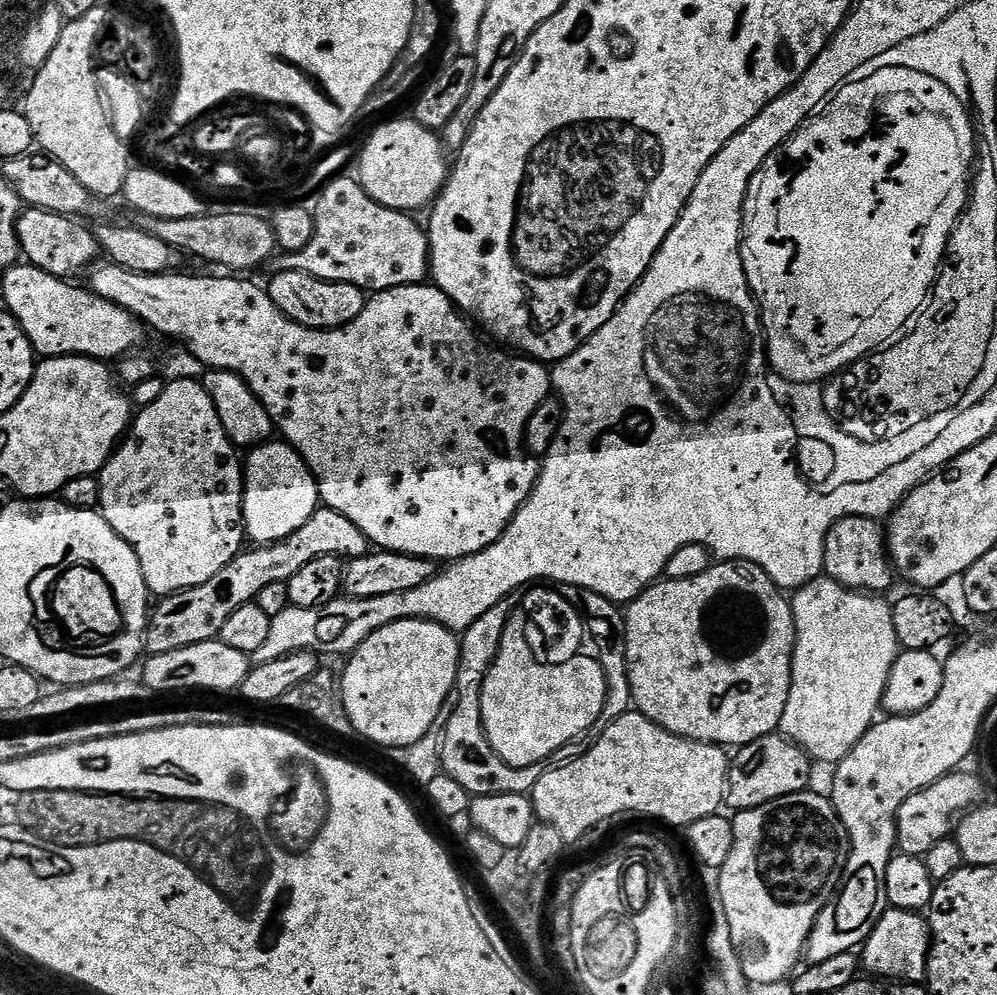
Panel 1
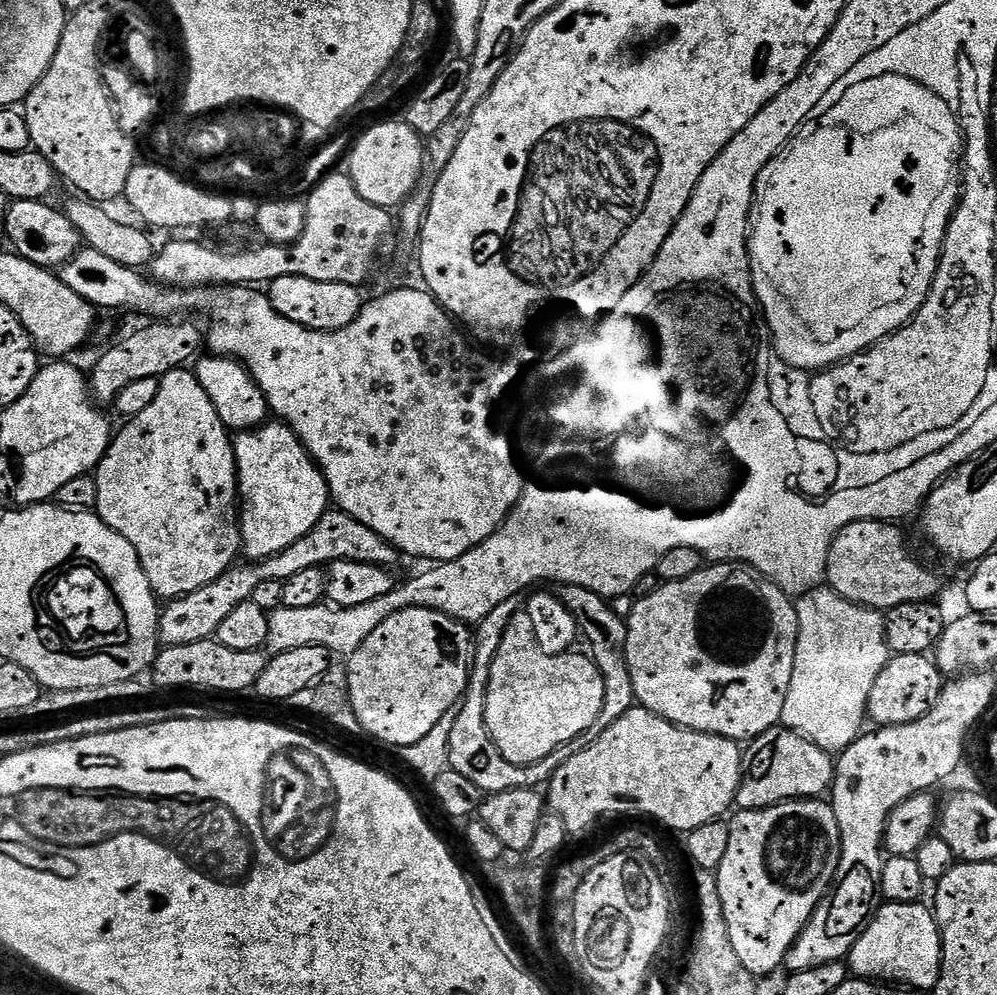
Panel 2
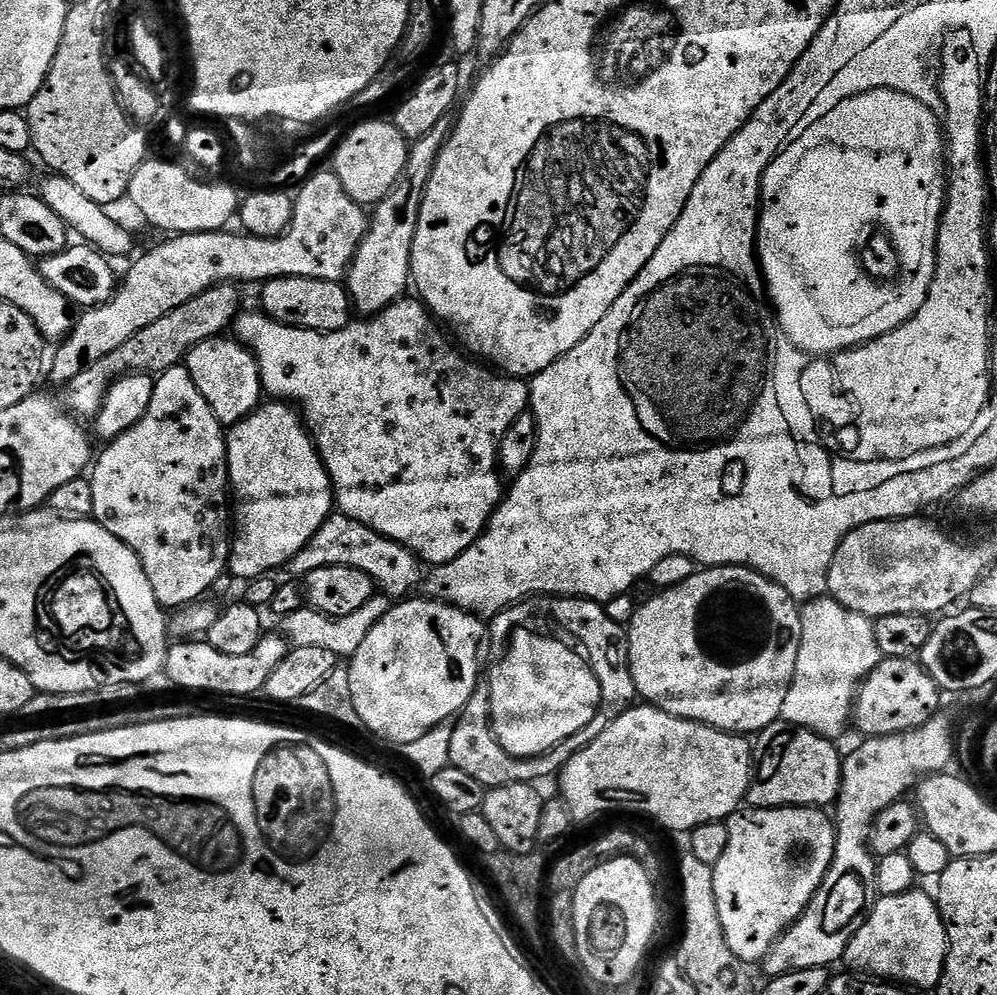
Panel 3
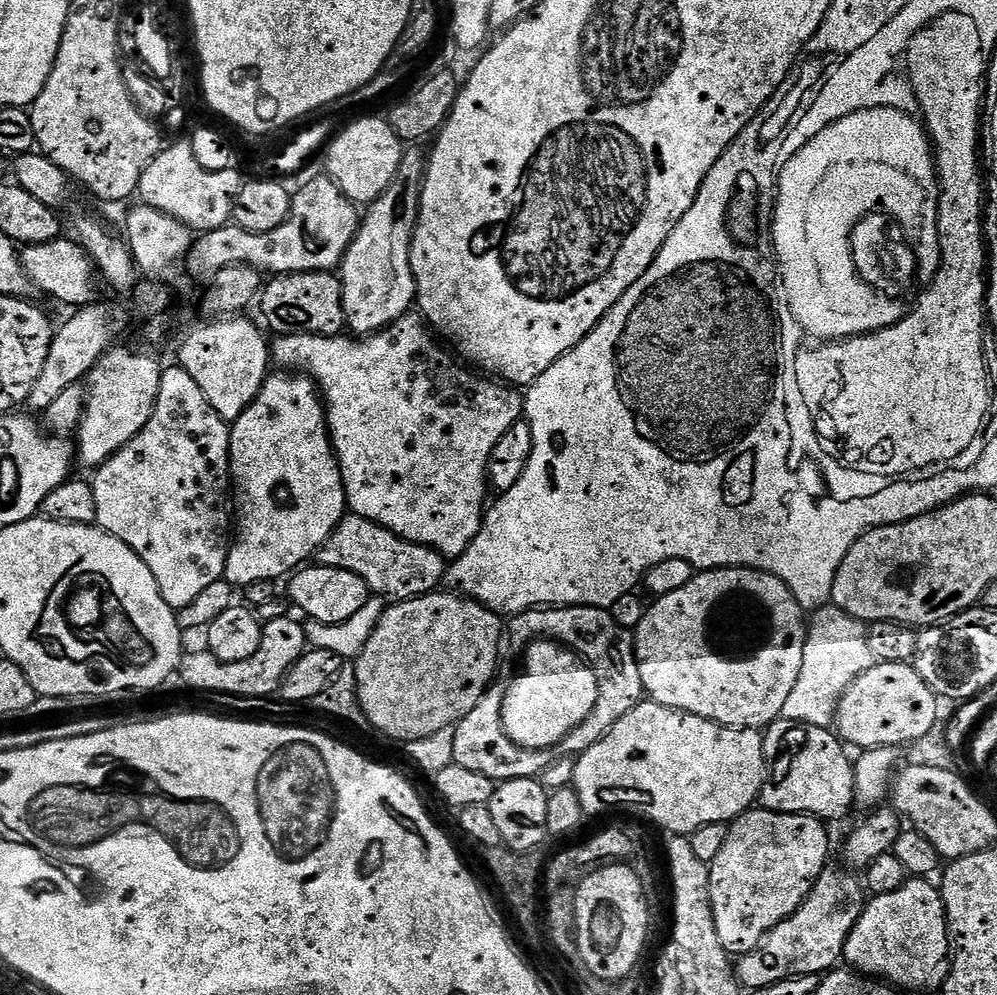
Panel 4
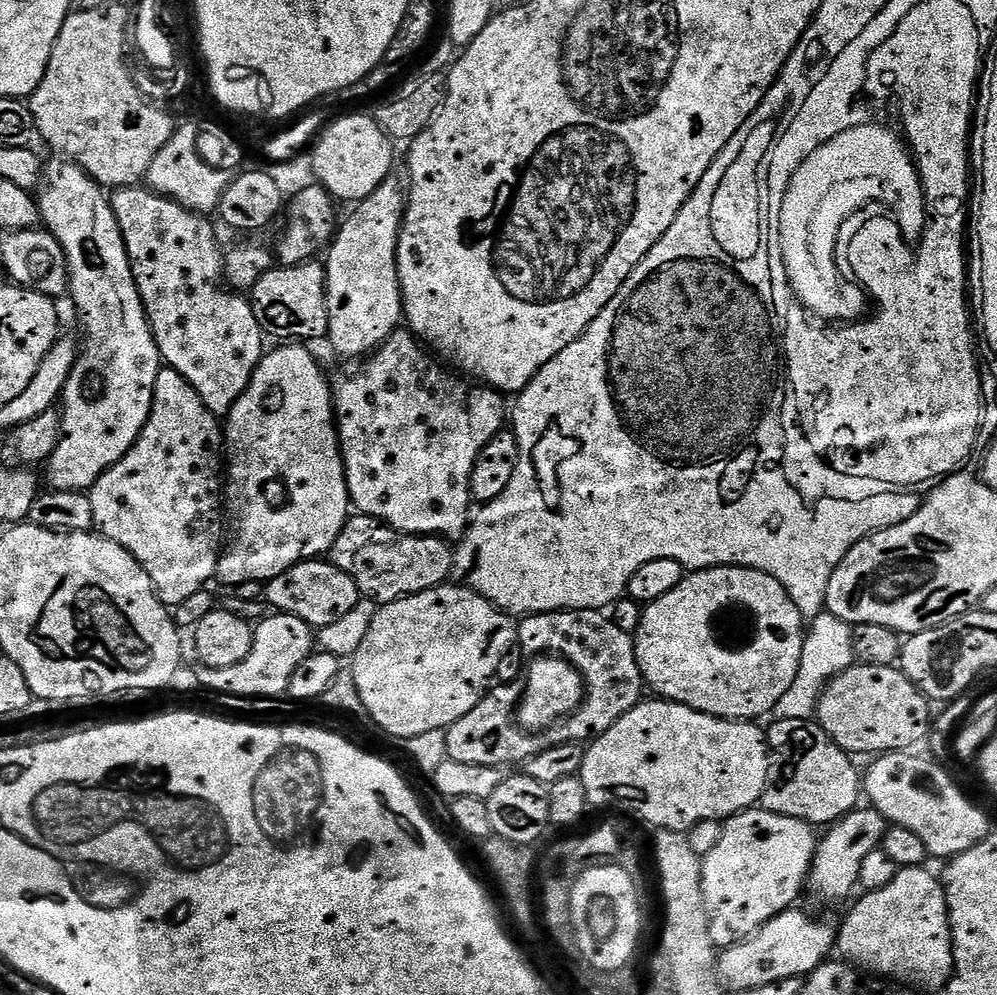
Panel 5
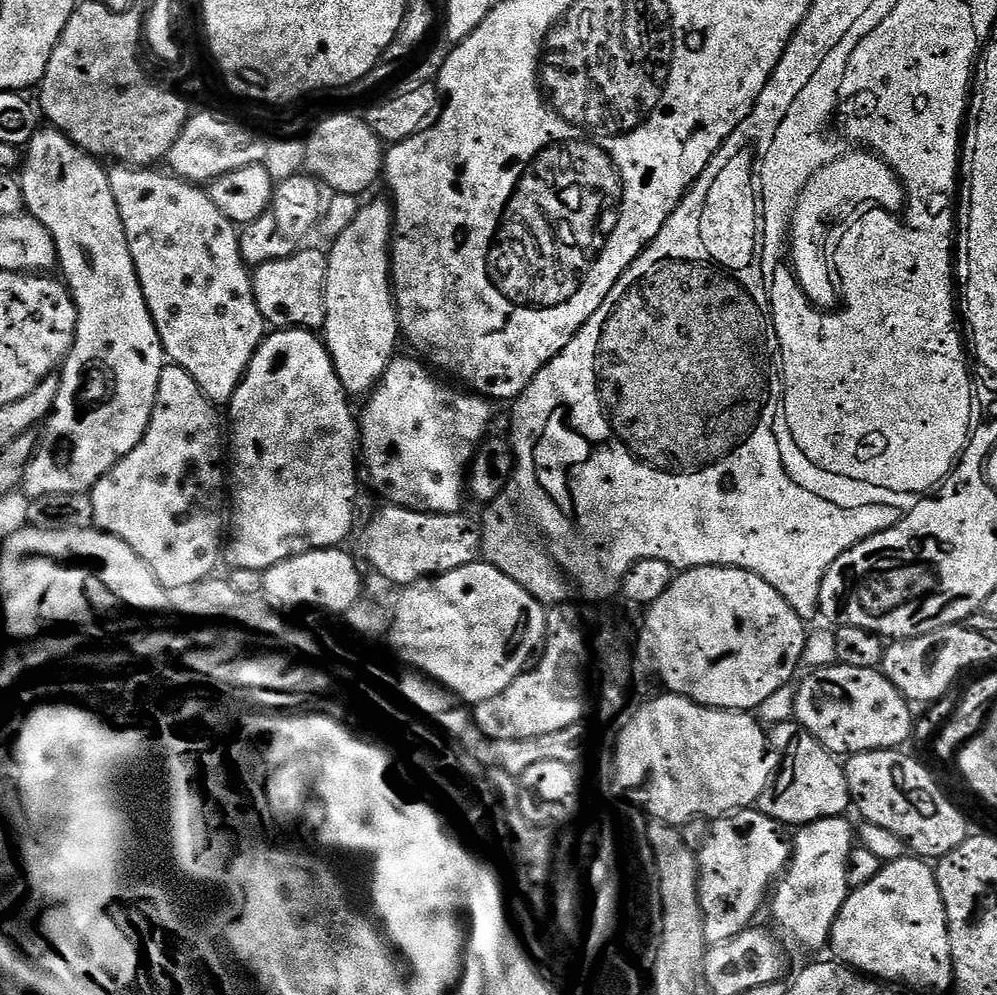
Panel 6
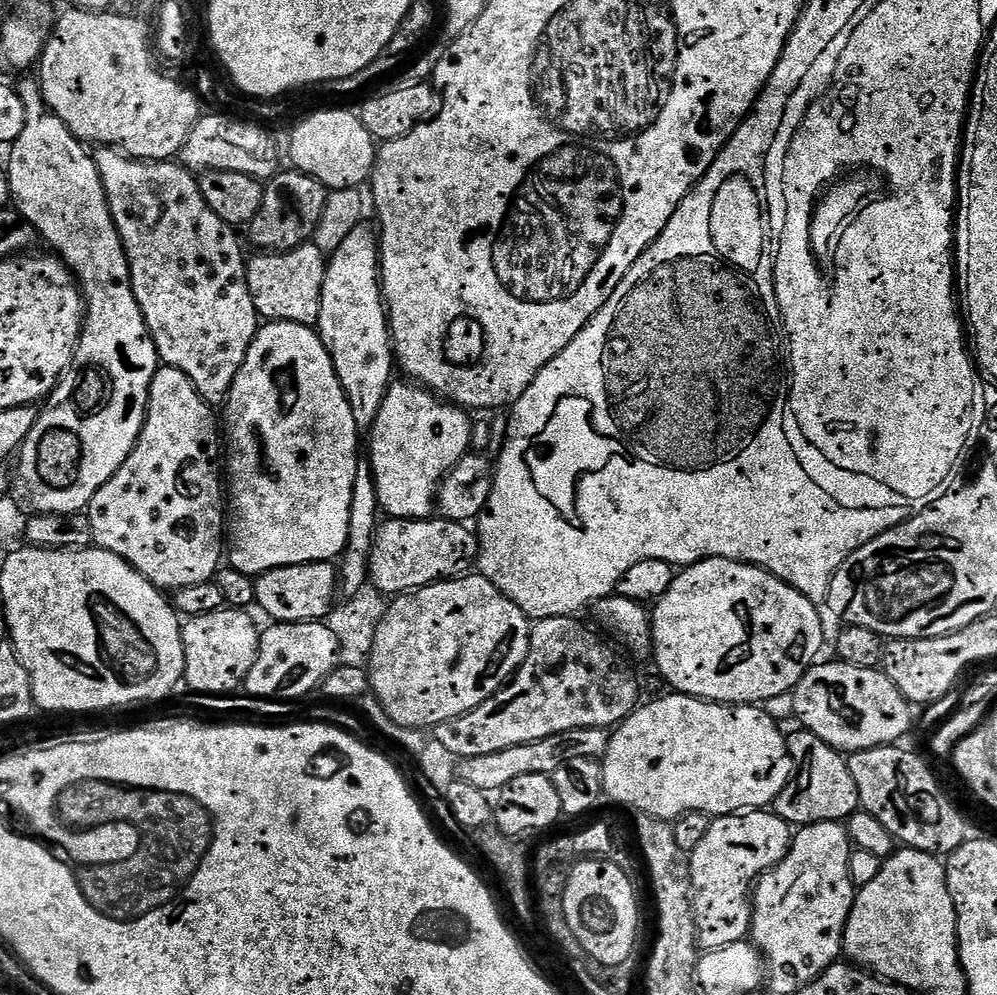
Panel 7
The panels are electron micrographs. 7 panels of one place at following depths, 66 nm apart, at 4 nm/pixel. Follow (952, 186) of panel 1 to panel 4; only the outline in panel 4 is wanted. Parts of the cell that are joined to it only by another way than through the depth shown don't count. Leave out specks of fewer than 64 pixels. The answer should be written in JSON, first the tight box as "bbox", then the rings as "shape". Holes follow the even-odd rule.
{"bbox":[771,112,940,338],"shape":[[[860,112],[860,116],[851,116],[849,120],[829,128],[792,160],[792,164],[788,164],[778,191],[780,206],[774,215],[775,237],[771,249],[780,254],[792,307],[796,316],[805,320],[804,324],[811,322],[813,328],[825,329],[831,338],[844,336],[844,332],[880,328],[880,324],[888,324],[888,320],[896,320],[896,316],[900,316],[900,308],[896,308],[896,304],[888,304],[888,300],[880,300],[876,292],[868,292],[864,284],[856,284],[856,276],[852,276],[852,268],[848,268],[847,238],[852,220],[856,220],[861,211],[875,205],[884,204],[904,224],[910,240],[907,246],[917,263],[921,282],[931,283],[936,276],[940,268],[940,235],[937,228],[940,182],[934,149],[925,132],[923,123],[912,112]]]}

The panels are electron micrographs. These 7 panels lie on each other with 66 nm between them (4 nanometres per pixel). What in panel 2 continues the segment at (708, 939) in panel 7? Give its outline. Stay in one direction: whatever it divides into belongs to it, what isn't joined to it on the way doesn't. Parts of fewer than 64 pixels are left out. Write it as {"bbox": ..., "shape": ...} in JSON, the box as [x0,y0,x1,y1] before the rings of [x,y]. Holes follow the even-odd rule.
{"bbox":[716,798,840,978],"shape":[[[820,798],[810,800],[787,800],[784,804],[775,804],[769,808],[755,808],[749,812],[740,810],[737,816],[730,820],[730,847],[726,850],[726,858],[722,858],[722,866],[717,868],[716,881],[718,882],[718,898],[722,898],[722,914],[726,914],[726,930],[730,930],[730,942],[734,946],[734,954],[750,974],[757,978],[768,976],[771,972],[781,971],[786,954],[794,946],[794,942],[802,934],[802,930],[810,922],[814,910],[829,895],[836,878],[836,871],[840,865],[840,831],[838,818],[834,814],[831,803]]]}

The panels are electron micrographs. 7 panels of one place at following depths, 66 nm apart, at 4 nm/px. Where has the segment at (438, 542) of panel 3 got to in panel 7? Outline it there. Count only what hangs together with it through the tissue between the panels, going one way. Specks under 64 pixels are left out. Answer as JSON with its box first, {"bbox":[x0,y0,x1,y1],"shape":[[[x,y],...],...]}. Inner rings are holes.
{"bbox":[370,382,474,502],"shape":[[[393,382],[388,387],[370,433],[372,473],[382,502],[388,500],[388,492],[435,493],[449,470],[472,448],[474,420],[465,409],[448,403],[423,386],[403,383]]]}

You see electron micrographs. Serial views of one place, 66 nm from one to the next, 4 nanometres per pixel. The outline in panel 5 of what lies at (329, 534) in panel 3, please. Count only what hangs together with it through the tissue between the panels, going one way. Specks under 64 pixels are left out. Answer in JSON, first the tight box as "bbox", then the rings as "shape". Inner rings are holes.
{"bbox":[326,514,454,606],"shape":[[[352,514],[326,559],[354,578],[363,599],[372,600],[379,606],[440,587],[451,577],[454,548],[439,536],[411,536],[409,532],[398,532],[373,516]]]}

